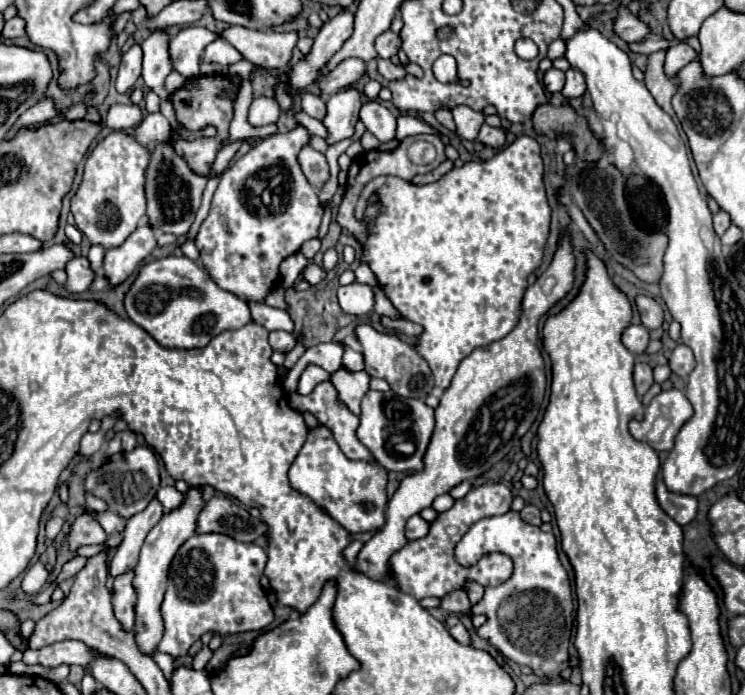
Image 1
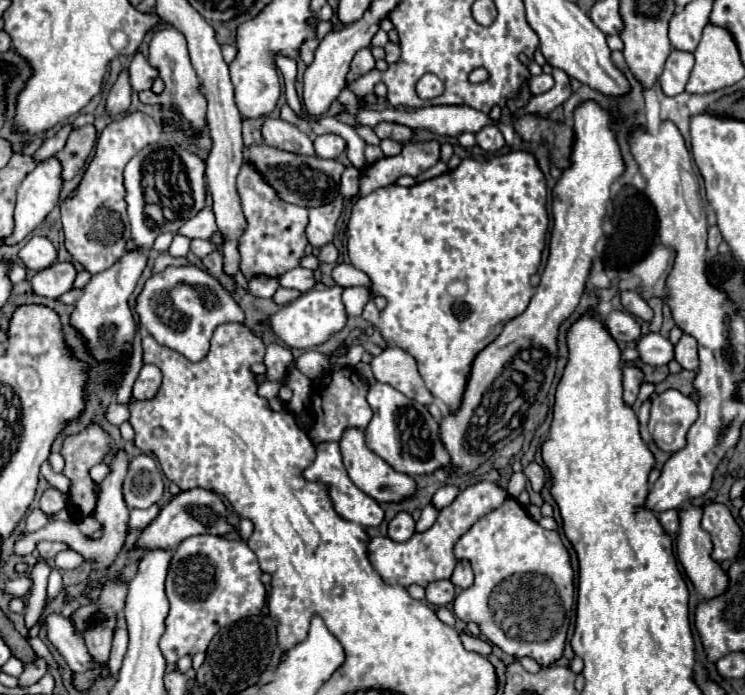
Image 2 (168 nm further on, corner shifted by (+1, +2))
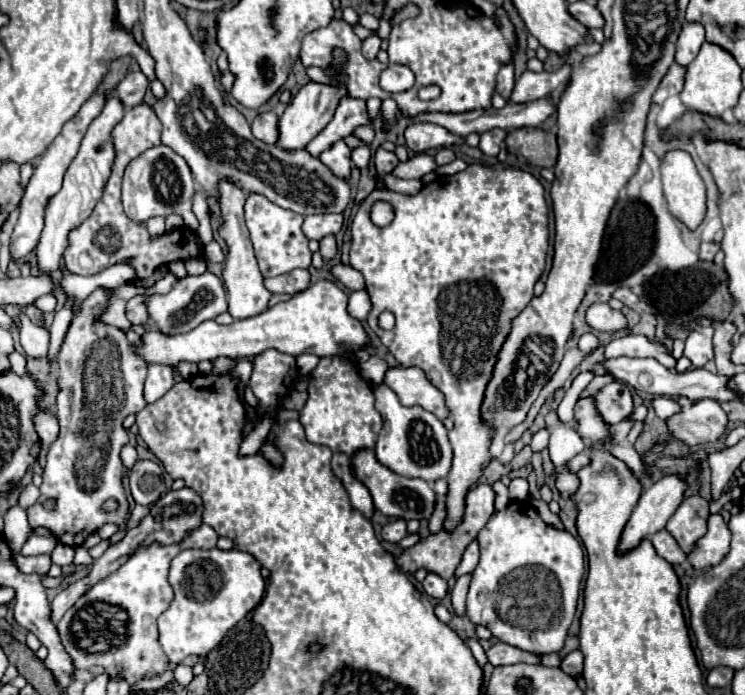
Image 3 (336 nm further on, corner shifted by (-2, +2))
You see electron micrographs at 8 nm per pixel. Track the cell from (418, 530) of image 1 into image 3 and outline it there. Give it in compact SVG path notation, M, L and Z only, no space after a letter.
M392 520L388 522L382 532L380 532L382 540L386 542L400 542L406 536L406 522L404 520Z

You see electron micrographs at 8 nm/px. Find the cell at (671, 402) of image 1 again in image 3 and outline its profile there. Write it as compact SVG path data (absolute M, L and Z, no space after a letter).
M678 398L682 412L666 420L672 440L682 440L690 446L716 442L726 434L728 414L718 400L702 400L692 404L688 398Z

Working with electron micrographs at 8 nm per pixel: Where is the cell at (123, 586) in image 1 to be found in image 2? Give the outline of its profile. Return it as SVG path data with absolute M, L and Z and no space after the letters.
M121 616L121 618L117 618L117 628L113 634L113 648L111 648L111 656L109 656L109 670L111 670L113 678L117 678L125 652L127 652L127 624L125 624L125 618Z

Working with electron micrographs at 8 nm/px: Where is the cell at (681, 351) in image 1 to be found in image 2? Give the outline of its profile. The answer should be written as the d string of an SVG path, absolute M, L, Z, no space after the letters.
M683 334L681 340L675 344L675 360L685 368L685 370L697 370L699 360L697 360L697 342L695 338Z

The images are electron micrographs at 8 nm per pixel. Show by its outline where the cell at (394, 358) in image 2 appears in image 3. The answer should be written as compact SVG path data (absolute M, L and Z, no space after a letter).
M390 368L384 382L398 394L404 406L422 406L424 410L436 414L440 420L448 416L442 392L430 384L420 368Z

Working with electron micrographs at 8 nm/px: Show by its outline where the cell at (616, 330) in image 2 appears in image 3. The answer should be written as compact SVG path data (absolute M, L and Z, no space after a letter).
M596 302L586 310L586 324L594 330L618 332L626 328L626 318L620 310L610 308L606 302Z

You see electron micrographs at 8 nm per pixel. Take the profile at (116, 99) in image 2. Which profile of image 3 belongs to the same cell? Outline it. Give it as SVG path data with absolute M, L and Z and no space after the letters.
M112 96L106 102L100 116L92 120L86 136L82 138L80 150L64 174L62 190L46 202L44 230L42 230L40 242L36 246L36 264L42 274L50 274L60 268L62 254L68 248L68 234L74 228L78 228L78 224L82 224L82 220L86 220L90 216L90 212L94 210L94 206L102 198L102 190L106 186L106 180L110 178L114 156L116 156L114 144L112 144L112 128L122 120L122 116L124 116L124 106L118 98Z

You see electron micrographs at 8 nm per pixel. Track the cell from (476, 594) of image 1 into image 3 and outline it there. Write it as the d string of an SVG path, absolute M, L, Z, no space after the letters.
M472 540L472 542L468 544L466 552L462 554L462 560L460 560L458 568L456 568L456 578L462 576L462 574L470 574L470 572L474 572L476 564L478 564L478 542Z

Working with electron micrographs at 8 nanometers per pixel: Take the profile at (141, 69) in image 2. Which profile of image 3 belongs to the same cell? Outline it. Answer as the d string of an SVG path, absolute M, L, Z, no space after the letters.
M140 70L138 72L128 72L126 78L116 86L116 96L124 104L124 108L134 108L142 102L148 86L150 86L150 82Z

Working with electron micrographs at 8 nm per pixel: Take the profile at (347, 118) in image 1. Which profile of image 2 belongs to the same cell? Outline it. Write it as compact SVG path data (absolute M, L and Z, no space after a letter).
M337 134L315 136L315 152L321 158L337 158L345 150L345 140Z

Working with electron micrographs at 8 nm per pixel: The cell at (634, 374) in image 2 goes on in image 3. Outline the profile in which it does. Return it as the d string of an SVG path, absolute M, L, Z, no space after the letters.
M610 382L608 386L604 386L594 400L598 414L608 426L618 424L626 414L632 412L632 394L620 382Z

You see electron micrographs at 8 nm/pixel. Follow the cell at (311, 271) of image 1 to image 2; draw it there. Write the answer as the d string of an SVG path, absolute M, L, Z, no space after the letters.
M293 268L289 272L285 272L281 278L279 278L279 284L283 288L295 288L299 292L309 292L313 286L315 286L315 278L313 278L313 270L307 270L307 268Z

